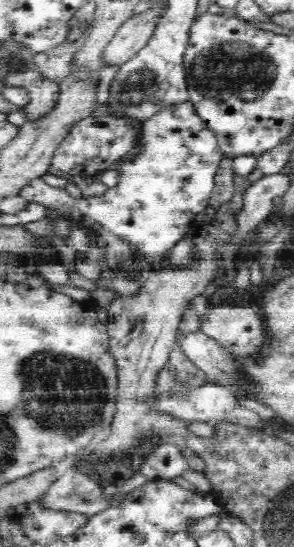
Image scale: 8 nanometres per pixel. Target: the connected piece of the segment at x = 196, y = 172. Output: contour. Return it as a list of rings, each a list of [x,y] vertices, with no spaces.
[[[190,101],[175,106],[173,109],[168,107],[154,118],[143,122],[138,128],[136,142],[136,154],[130,159],[128,157],[121,159],[115,168],[118,172],[118,184],[114,188],[108,188],[101,196],[88,197],[82,200],[70,199],[70,195],[65,190],[53,188],[41,178],[30,182],[19,195],[50,209],[70,206],[71,202],[91,221],[98,222],[113,235],[125,240],[126,243],[130,243],[133,250],[137,251],[142,262],[155,269],[172,269],[175,266],[168,261],[170,250],[180,240],[184,240],[188,236],[193,239],[198,238],[209,228],[206,223],[198,222],[196,216],[202,214],[209,207],[208,198],[210,198],[210,193],[215,188],[214,177],[225,155],[222,154],[214,133],[196,115]]]

